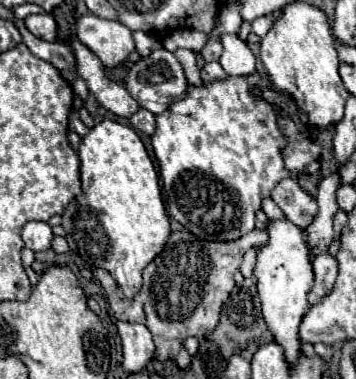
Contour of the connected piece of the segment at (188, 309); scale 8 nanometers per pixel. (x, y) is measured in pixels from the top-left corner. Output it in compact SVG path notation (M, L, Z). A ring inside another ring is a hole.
M185 229L173 231L165 249L145 267L141 291L131 301L105 269L93 269L93 273L99 279L117 319L143 323L145 313L145 325L155 343L155 359L167 361L177 357L183 339L191 335L205 337L219 325L219 313L235 287L233 275L241 265L243 253L251 247L261 249L265 241L269 241L265 229L255 229L235 241L203 241ZM129 315L133 319L129 319Z

